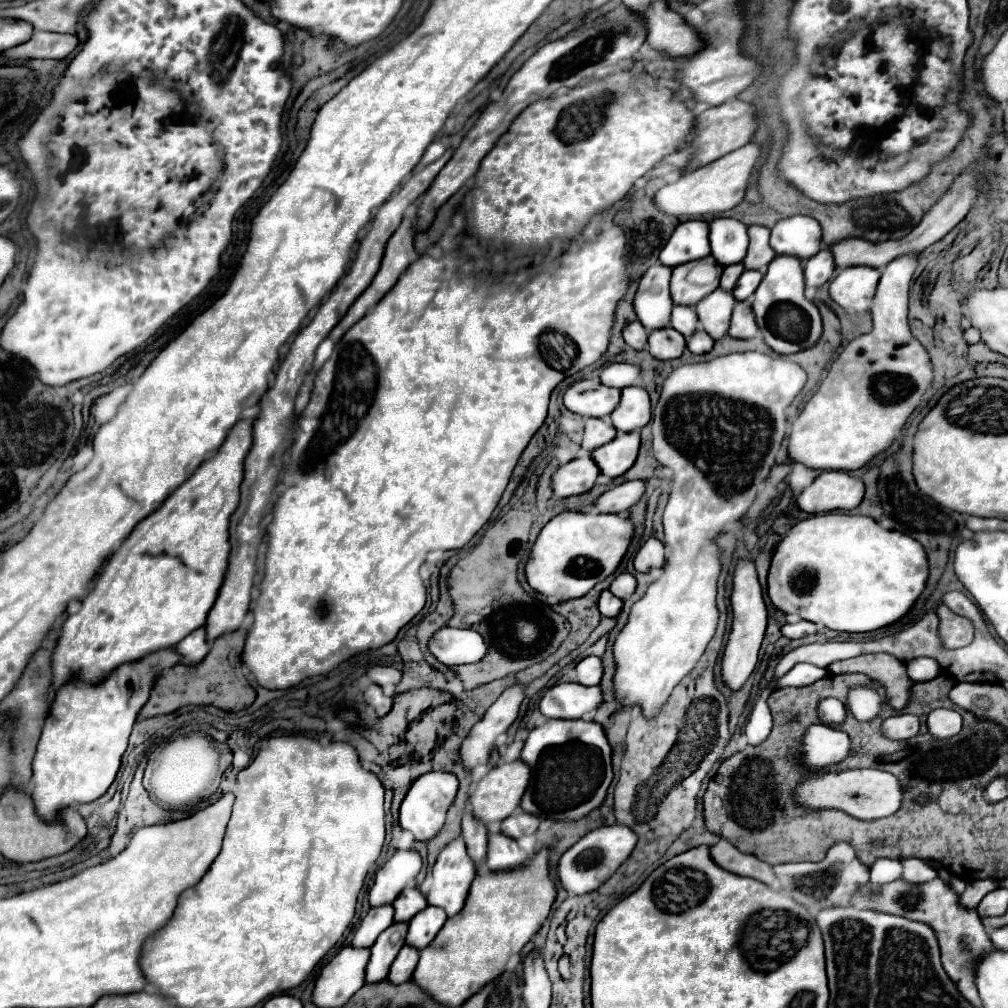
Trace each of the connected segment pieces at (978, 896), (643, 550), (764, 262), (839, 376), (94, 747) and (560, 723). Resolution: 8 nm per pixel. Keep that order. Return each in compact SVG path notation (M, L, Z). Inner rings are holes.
M976 880L972 884L968 884L966 892L960 896L960 902L966 906L966 908L976 908L982 900L982 896L988 892L988 890L994 890L998 888L994 880Z
M652 536L636 552L634 568L638 572L650 572L662 568L662 564L664 564L664 544Z
M752 224L748 228L748 234L750 234L750 248L748 248L748 254L744 258L744 266L752 268L752 270L766 272L770 260L776 256L776 252L768 244L770 230L766 226Z
M908 252L892 260L878 282L872 318L874 328L870 334L854 338L842 354L832 362L828 376L822 380L816 394L806 402L800 416L792 422L792 432L788 438L788 458L796 464L814 470L856 470L862 468L872 456L886 450L892 440L900 434L904 422L912 410L920 404L922 394L932 382L932 364L924 346L910 334L908 328L908 288L918 266L920 252Z
M176 646L150 652L144 660L122 664L100 684L64 684L50 706L36 756L32 762L32 800L44 820L52 820L60 808L100 798L114 782L120 758L140 708L148 702L154 682L164 668L182 662Z
M548 720L544 726L534 728L528 734L528 740L522 748L520 760L526 762L532 770L532 794L522 796L520 808L528 814L536 814L542 818L552 818L556 814L562 812L574 812L578 816L574 818L582 818L588 812L592 812L594 808L598 808L604 798L606 798L606 790L612 782L612 762L610 762L612 750L610 744L604 736L604 730L600 724L596 722L584 722L584 720Z

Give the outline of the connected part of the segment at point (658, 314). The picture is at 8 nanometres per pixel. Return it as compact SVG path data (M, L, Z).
M664 264L652 266L640 280L636 298L634 298L634 310L638 314L638 320L646 326L670 326L670 312L672 312L672 298L670 298L670 274L672 268Z

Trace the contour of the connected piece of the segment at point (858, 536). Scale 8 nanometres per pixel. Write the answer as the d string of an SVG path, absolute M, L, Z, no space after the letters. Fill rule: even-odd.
M828 512L828 514L816 514L816 516L810 516L806 520L800 520L796 522L788 532L786 536L778 542L774 554L772 554L772 562L770 562L770 572L768 572L768 596L770 600L774 602L774 606L786 614L794 612L798 614L802 620L808 620L808 622L814 622L814 624L822 624L830 630L838 630L838 632L872 632L872 630L878 630L882 626L888 626L896 620L900 620L914 604L914 600L922 594L924 590L924 584L926 584L926 578L928 578L928 564L926 564L926 554L924 554L924 548L920 542L912 540L910 536L902 534L902 532L896 532L896 530L884 530L880 528L872 518L868 516L852 516L852 514L840 514L840 512Z

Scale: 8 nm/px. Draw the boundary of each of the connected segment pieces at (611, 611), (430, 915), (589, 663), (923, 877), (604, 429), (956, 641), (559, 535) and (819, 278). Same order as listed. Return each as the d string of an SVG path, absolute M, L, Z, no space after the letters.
M604 590L600 594L600 602L598 602L598 608L600 608L600 614L606 616L606 618L616 618L622 610L622 600L618 596L612 596L610 590Z
M426 906L422 912L418 912L410 924L408 924L408 934L406 934L406 944L422 950L426 948L434 936L438 934L438 930L444 926L446 922L446 912L436 908L436 906Z
M588 656L576 664L576 672L578 672L576 682L584 686L596 686L602 678L602 662L598 656Z
M904 858L904 860L900 860L900 864L902 864L902 868L904 868L902 878L908 880L908 882L912 882L912 884L928 882L928 880L932 880L932 878L938 876L932 866L924 864L924 862L918 860L918 858Z
M588 418L580 446L590 452L594 448L600 448L602 444L608 444L610 440L614 440L614 436L616 436L616 428L608 420Z
M940 605L937 609L939 617L940 640L942 640L942 648L962 648L968 646L974 638L974 628L972 622L964 617L958 617L945 605Z
M632 480L606 490L594 502L596 512L600 514L562 512L554 516L540 530L526 562L526 580L532 590L548 598L572 600L584 596L598 582L610 576L624 558L634 534L634 524L630 518L618 512L626 512L630 506L634 506L642 498L644 488L644 480Z
M824 246L816 256L808 258L804 262L804 278L806 278L806 286L822 286L826 284L834 274L834 256L832 252Z

